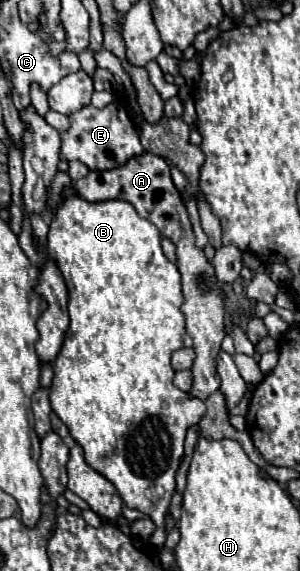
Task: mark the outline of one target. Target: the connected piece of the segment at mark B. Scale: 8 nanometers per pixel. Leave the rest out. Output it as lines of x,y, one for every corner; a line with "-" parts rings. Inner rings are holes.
73,195
73,197
67,197
51,225
49,225
49,233
47,233
47,253
51,259
57,261
63,277
65,277
65,283
67,283
67,289
69,289
69,317
71,317
71,325
65,333
65,341
63,341
63,347
53,363
53,369
55,369
55,377
53,377
53,385
51,385
51,409
59,415
59,419
67,425
71,437
83,447
85,451
85,461
97,471
101,473
103,477
107,477
119,491
121,499
125,501
127,507
131,509
137,509
137,511
143,511
147,513
155,525
157,525
157,533
153,533
153,541
163,541
165,539
165,529
163,529
163,519
165,519
165,513
169,509
169,503
171,503
171,497
173,497
173,491
175,491
175,473
177,473
177,467
179,467
179,461
183,457
183,439
185,439
185,433
187,429
197,423
201,419
201,415
205,415
205,403
181,389
177,389
173,385
173,367
171,367
171,355
173,351
181,349
183,347
183,333
185,333
185,317
181,313
181,303
183,303
183,295
181,295
181,275
179,275
179,269
175,263
169,263
167,257
163,255
163,249
161,249
161,235
157,231
157,227
149,221
149,219
143,219
137,215
135,207
127,201
105,201
105,203
87,203
85,199

